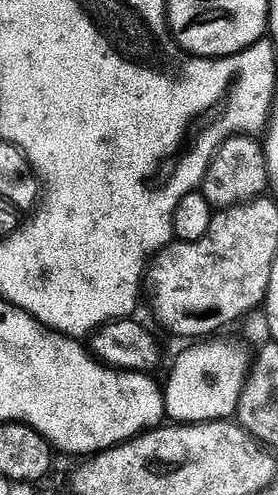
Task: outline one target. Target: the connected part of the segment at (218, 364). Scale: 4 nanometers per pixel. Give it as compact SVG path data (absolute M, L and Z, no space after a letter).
M200 340L182 351L175 362L165 383L165 417L174 424L199 424L221 421L230 417L239 404L241 407L250 380L250 354L238 349L230 340Z

